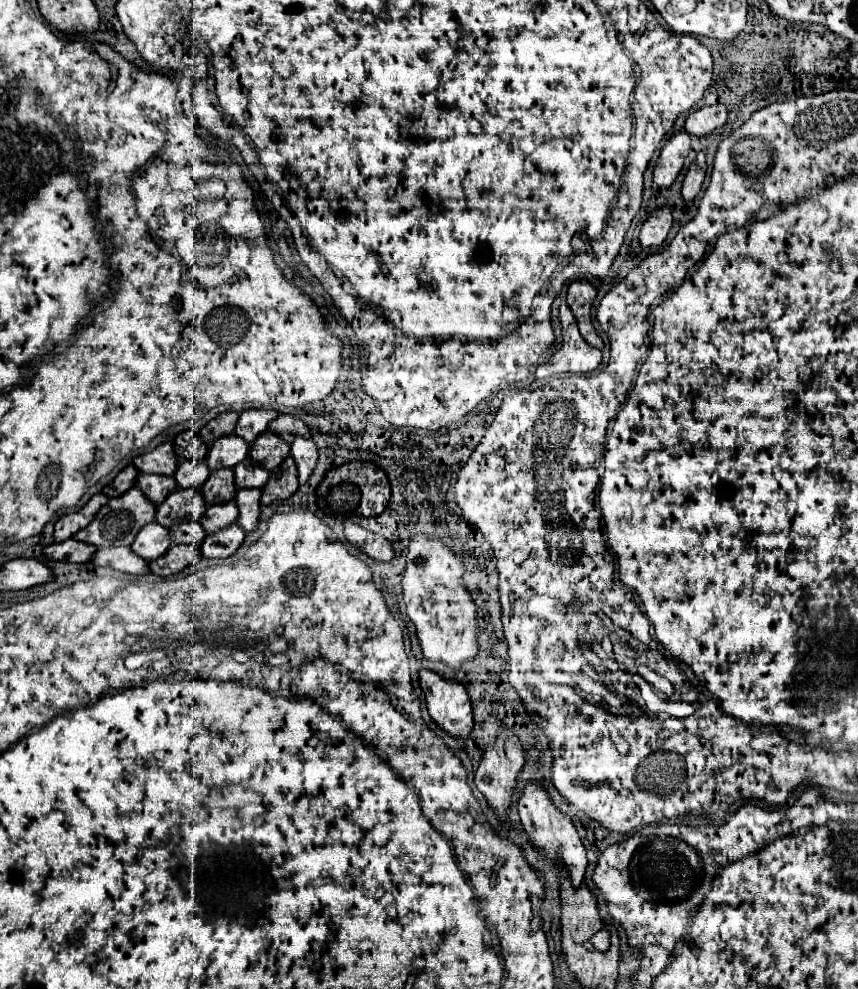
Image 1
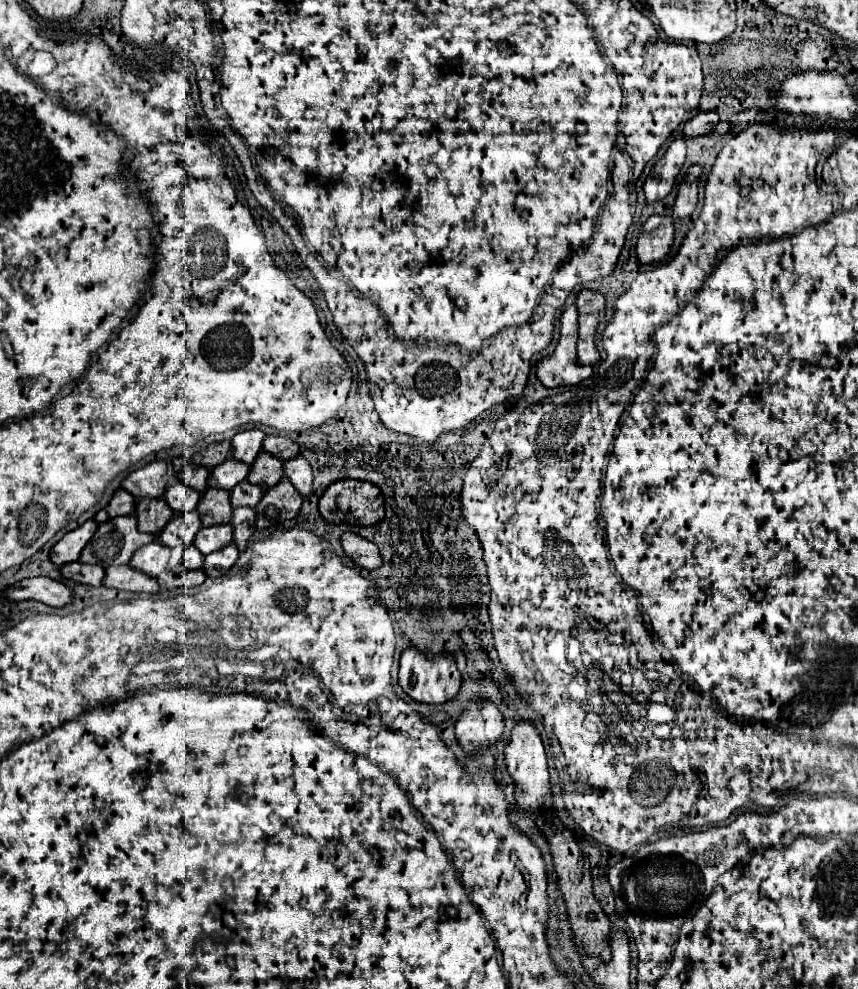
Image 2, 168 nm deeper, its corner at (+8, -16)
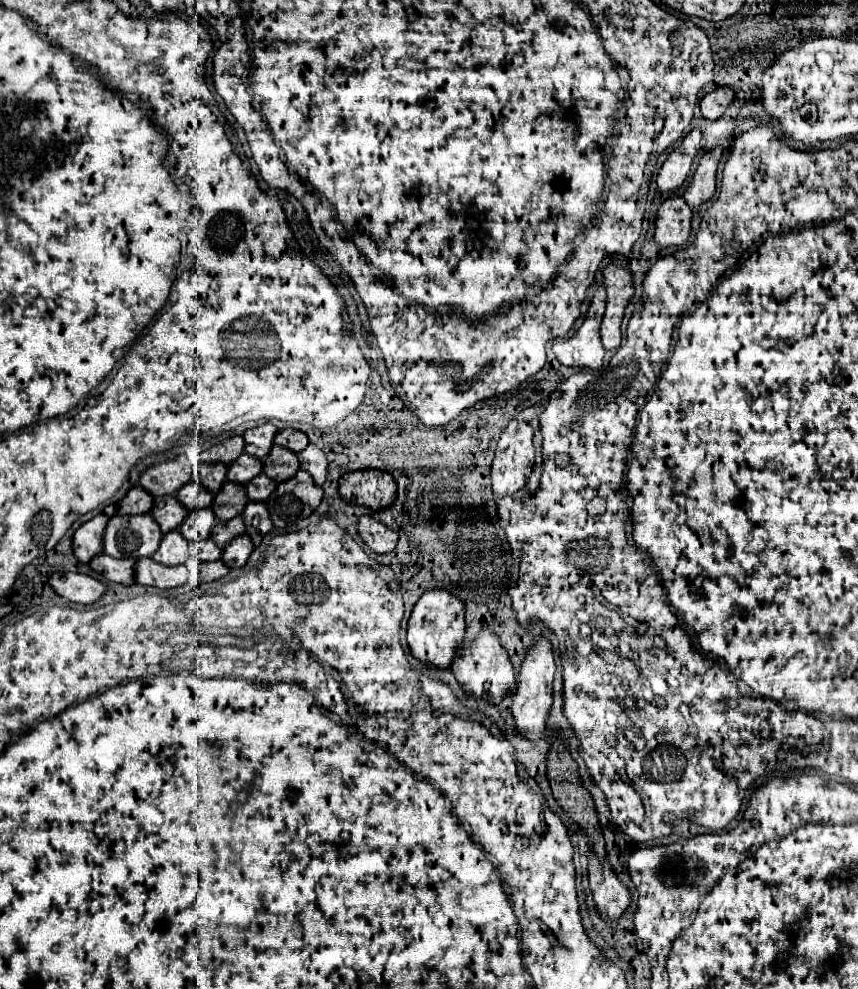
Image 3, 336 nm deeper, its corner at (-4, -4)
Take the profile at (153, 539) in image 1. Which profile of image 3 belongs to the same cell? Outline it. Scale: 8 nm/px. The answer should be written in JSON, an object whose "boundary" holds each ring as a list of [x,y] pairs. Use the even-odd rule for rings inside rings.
{"boundary":[[[172,530],[172,532],[164,534],[158,550],[152,556],[152,560],[160,562],[160,564],[166,564],[166,566],[184,564],[186,558],[188,558],[188,542],[178,530]]]}

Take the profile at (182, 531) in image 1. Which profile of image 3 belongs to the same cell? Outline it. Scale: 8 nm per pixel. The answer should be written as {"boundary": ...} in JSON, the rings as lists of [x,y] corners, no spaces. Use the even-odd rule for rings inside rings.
{"boundary":[[[208,538],[200,542],[200,562],[212,562],[212,560],[220,560],[222,550]]]}

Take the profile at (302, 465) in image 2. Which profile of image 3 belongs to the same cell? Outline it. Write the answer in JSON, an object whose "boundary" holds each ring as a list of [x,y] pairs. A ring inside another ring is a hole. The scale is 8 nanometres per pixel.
{"boundary":[[[308,444],[306,450],[298,452],[298,460],[300,460],[300,468],[306,470],[318,486],[322,486],[326,480],[326,468],[328,468],[328,460],[324,452],[316,444]]]}

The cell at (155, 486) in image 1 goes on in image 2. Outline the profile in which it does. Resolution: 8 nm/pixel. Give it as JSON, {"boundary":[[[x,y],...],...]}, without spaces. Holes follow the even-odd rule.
{"boundary":[[[144,498],[144,500],[138,500],[136,504],[138,528],[142,532],[150,532],[150,534],[162,532],[162,528],[170,522],[172,516],[174,516],[172,508],[162,498],[156,498],[156,500]]]}

